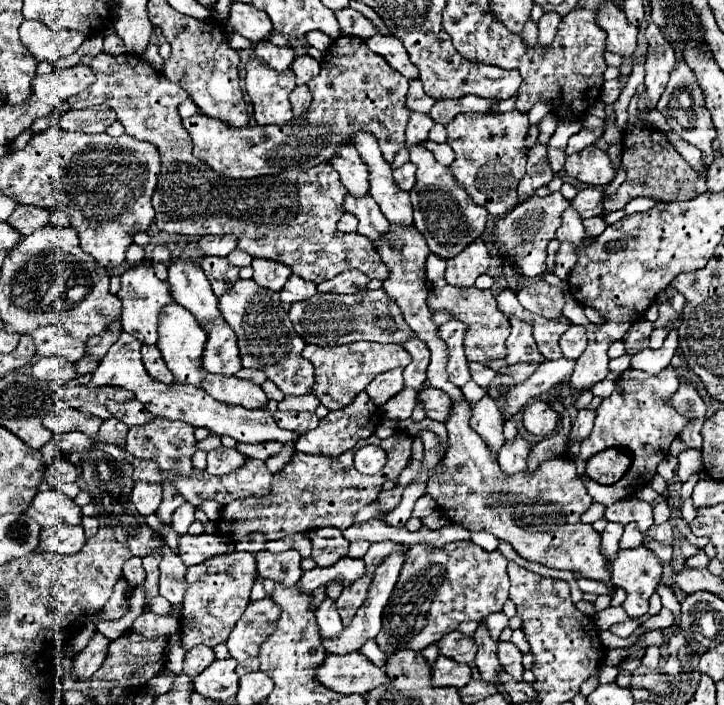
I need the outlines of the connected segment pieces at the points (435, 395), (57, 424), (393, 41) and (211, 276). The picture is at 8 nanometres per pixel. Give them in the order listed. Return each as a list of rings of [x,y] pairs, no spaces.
[[[426,387],[424,391],[418,393],[418,399],[426,407],[426,415],[434,421],[444,423],[450,415],[450,397],[444,391],[438,391],[434,387]]]
[[[56,403],[54,409],[46,415],[44,425],[52,433],[60,433],[60,435],[68,433],[68,431],[82,431],[90,437],[96,437],[96,431],[102,425],[102,419],[88,415],[88,413],[80,413],[64,403]]]
[[[374,35],[372,39],[366,41],[366,45],[374,53],[382,55],[394,71],[402,73],[408,79],[416,79],[418,77],[418,67],[410,63],[408,53],[406,53],[406,49],[404,49],[404,45],[402,45],[402,41],[398,37],[392,37],[392,35],[388,35],[388,37]]]
[[[202,257],[200,261],[200,267],[204,269],[210,285],[212,285],[212,291],[214,295],[224,295],[232,285],[234,281],[238,279],[238,271],[240,267],[234,267],[228,263],[228,259],[222,259],[222,257]]]

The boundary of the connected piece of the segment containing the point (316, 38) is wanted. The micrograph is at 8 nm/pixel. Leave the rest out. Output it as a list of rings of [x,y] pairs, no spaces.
[[[312,31],[312,33],[308,33],[306,37],[308,37],[308,43],[312,45],[312,47],[316,47],[316,49],[320,49],[320,51],[326,51],[328,49],[328,45],[332,43],[332,39],[328,37],[328,35],[314,35],[316,31]]]

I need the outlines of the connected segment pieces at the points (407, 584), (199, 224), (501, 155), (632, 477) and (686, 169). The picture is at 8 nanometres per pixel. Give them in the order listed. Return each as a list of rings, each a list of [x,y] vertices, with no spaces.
[[[456,541],[436,549],[414,545],[386,605],[382,631],[376,637],[378,647],[386,655],[400,649],[422,651],[454,631],[462,621],[484,621],[490,613],[502,611],[510,589],[506,565],[508,561],[500,551],[488,553],[470,541]]]
[[[124,53],[124,55],[84,55],[82,65],[90,67],[96,75],[96,81],[78,95],[72,95],[68,99],[72,109],[84,109],[92,105],[108,105],[116,111],[118,121],[124,125],[126,133],[140,141],[150,141],[160,151],[160,163],[162,171],[158,177],[156,191],[152,195],[152,205],[156,209],[156,225],[160,231],[166,233],[180,233],[180,235],[238,235],[238,247],[246,249],[252,257],[272,259],[278,263],[284,263],[292,269],[292,273],[300,275],[302,279],[308,279],[312,283],[322,283],[326,279],[332,279],[348,269],[358,269],[366,273],[370,279],[386,281],[386,275],[390,269],[382,263],[376,247],[370,239],[358,235],[358,233],[340,233],[336,229],[338,217],[344,213],[344,197],[346,189],[342,187],[338,173],[330,167],[330,163],[320,163],[308,171],[288,171],[280,177],[272,179],[268,177],[266,183],[260,183],[260,179],[230,179],[224,175],[214,173],[206,163],[202,163],[198,157],[192,155],[192,141],[186,129],[182,129],[180,115],[178,115],[178,103],[182,103],[188,93],[176,85],[170,83],[162,73],[152,69],[142,57]]]
[[[520,111],[510,113],[462,113],[456,115],[448,129],[448,145],[454,151],[454,163],[450,165],[452,175],[468,191],[474,203],[488,209],[490,215],[500,217],[518,205],[516,187],[524,175],[526,155],[524,139],[528,133],[528,115]]]
[[[630,367],[618,377],[614,393],[608,399],[604,399],[600,403],[600,407],[596,409],[592,435],[586,441],[582,441],[580,455],[576,457],[574,463],[576,463],[578,475],[584,477],[582,471],[586,467],[586,461],[592,455],[596,455],[608,447],[622,447],[632,453],[632,465],[630,465],[628,473],[614,485],[600,485],[590,479],[584,479],[588,495],[592,497],[594,503],[602,503],[608,507],[616,501],[630,499],[636,495],[638,489],[646,487],[652,481],[652,477],[656,475],[658,463],[668,455],[670,443],[678,437],[678,433],[686,425],[686,419],[682,415],[678,415],[666,403],[666,399],[676,393],[678,385],[680,385],[680,379],[678,379],[678,371],[674,367],[666,367],[658,375],[648,375],[644,371]]]
[[[632,127],[624,133],[624,149],[622,149],[622,163],[628,171],[626,181],[620,185],[618,191],[606,197],[604,201],[604,213],[612,213],[618,209],[624,209],[626,203],[632,199],[646,195],[656,197],[660,201],[688,201],[694,199],[698,193],[706,191],[706,179],[698,177],[696,171],[678,155],[678,151],[672,147],[666,133],[650,129],[650,127]]]

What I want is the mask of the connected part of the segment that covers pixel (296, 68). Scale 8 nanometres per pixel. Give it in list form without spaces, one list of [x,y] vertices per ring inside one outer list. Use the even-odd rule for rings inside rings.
[[[302,55],[302,57],[296,57],[294,63],[290,63],[290,69],[296,75],[296,83],[298,85],[306,85],[310,79],[314,79],[318,75],[320,61],[312,59],[310,55]]]

